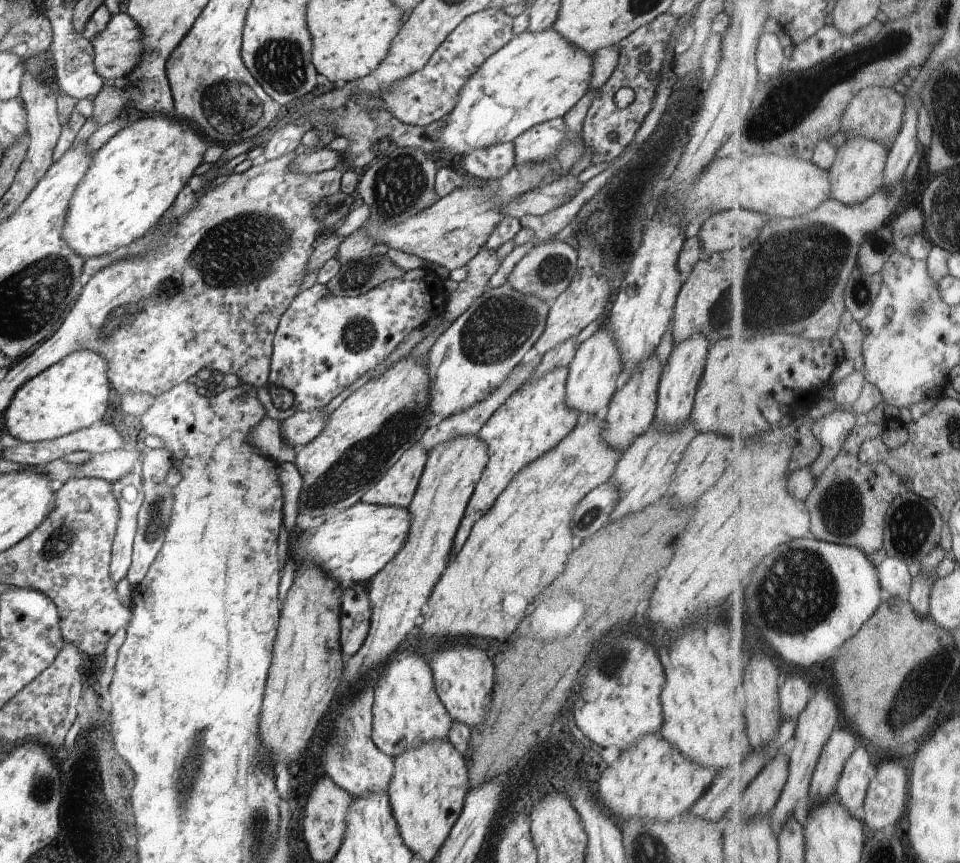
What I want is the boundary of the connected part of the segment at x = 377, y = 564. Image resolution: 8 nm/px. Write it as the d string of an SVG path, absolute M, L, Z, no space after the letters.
M358 502L313 528L308 538L301 538L302 532L294 535L290 549L297 564L316 563L329 577L347 587L360 580L370 580L398 554L406 542L410 519L406 507Z

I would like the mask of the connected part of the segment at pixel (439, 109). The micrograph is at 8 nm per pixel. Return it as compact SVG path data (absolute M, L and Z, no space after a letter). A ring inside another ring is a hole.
M498 7L471 14L449 34L449 37L434 51L434 54L419 71L409 74L406 78L394 81L389 87L382 89L377 95L367 93L366 91L360 91L359 93L353 92L349 102L357 103L364 109L388 111L394 118L412 126L423 127L430 123L444 120L458 104L461 88L482 66L482 63L489 56L504 48L516 36L516 34L512 33L512 24L514 24L514 17L506 14L505 11Z

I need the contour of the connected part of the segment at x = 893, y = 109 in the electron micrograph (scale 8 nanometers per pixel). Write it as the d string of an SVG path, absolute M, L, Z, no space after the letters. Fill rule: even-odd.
M874 85L863 90L848 106L843 130L848 139L855 136L865 136L887 142L891 146L897 141L904 128L907 111L907 96L896 90L896 87Z

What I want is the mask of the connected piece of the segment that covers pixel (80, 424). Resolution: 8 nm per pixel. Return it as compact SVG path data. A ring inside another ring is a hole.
M82 349L65 356L21 386L4 413L4 429L19 441L35 443L94 426L110 404L109 362L103 354Z

